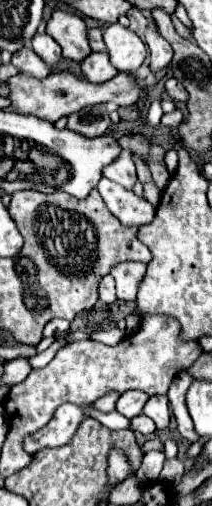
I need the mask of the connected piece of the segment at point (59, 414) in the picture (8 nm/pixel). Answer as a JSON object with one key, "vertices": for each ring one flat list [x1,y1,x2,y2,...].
{"vertices":[[69,403,61,405,55,411,53,419,43,429,39,429,37,433,31,433,23,439,25,453,33,455,43,447,61,447,61,445,65,445,73,437,73,433,77,431,77,425,83,419,85,419,83,407,69,405]]}

